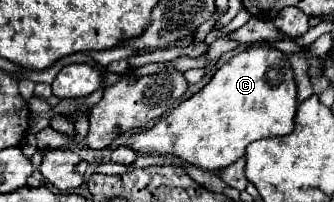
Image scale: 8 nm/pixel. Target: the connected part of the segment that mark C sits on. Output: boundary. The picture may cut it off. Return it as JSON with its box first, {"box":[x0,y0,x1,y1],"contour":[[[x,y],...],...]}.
{"box":[129,42,297,170],"contour":[[[255,42],[247,46],[245,52],[233,56],[227,64],[223,64],[211,82],[199,90],[189,100],[181,102],[169,116],[161,118],[153,128],[133,134],[129,146],[139,154],[173,154],[183,162],[197,166],[201,170],[221,170],[231,166],[235,160],[245,156],[245,148],[261,138],[287,136],[293,132],[293,118],[297,112],[297,84],[293,78],[291,64],[287,56],[275,48],[265,46],[263,42]]]}

